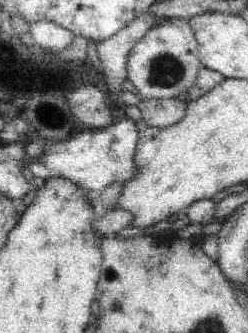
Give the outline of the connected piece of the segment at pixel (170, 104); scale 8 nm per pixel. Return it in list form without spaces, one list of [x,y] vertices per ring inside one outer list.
[[[148,99],[141,100],[139,110],[148,127],[168,128],[186,118],[187,103],[178,99]]]

